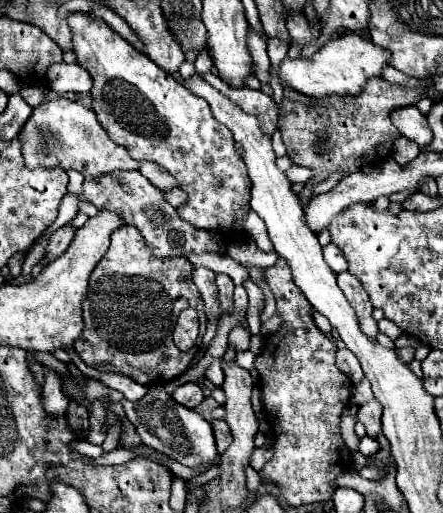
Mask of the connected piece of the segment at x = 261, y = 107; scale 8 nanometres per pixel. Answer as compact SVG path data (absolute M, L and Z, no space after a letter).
M211 72L205 73L203 78L219 92L227 95L233 102L239 103L245 111L251 111L253 115L257 115L263 131L267 131L267 135L273 135L273 131L277 129L279 111L277 111L275 101L269 95L265 95L263 91L255 91L255 89L243 91L243 89L229 87L225 81Z

